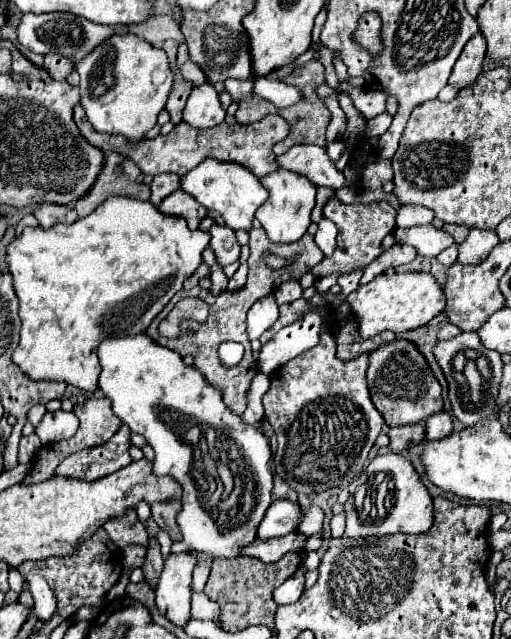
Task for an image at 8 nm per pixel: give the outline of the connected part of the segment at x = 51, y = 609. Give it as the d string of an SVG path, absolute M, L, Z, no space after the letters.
M26 574L24 582L28 584L30 594L36 602L38 618L40 620L50 620L50 616L56 612L56 600L54 600L54 594L52 594L48 582L38 574Z

